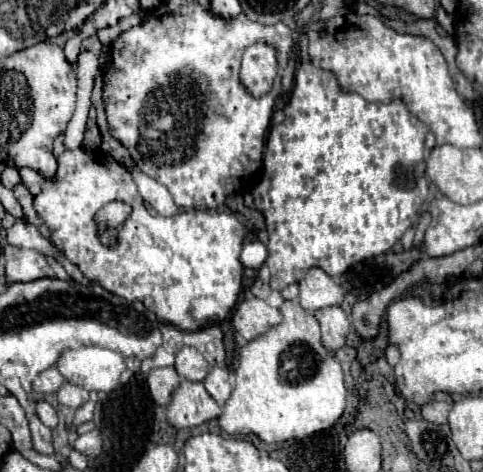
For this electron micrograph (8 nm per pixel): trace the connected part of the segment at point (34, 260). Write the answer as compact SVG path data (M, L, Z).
M6 245L4 259L6 259L6 281L8 283L30 283L34 279L56 277L46 257L40 255L38 251Z

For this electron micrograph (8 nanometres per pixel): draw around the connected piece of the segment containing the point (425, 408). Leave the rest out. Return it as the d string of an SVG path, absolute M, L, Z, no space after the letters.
M430 401L430 403L422 405L422 417L424 417L426 421L436 423L436 425L446 423L448 411L450 411L450 405L448 405L446 401Z

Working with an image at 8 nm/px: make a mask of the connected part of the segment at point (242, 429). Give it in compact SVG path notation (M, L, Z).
M284 301L280 307L282 321L270 331L248 341L240 349L240 361L236 367L236 385L230 399L224 405L224 411L212 423L218 425L228 435L256 435L264 443L284 443L290 440L302 440L332 427L346 407L346 385L344 371L330 351L324 349L320 339L320 325L314 315L308 317L308 311L296 301Z

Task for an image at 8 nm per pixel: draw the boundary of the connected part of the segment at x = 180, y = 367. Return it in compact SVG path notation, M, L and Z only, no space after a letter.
M182 347L176 353L176 371L182 379L188 381L202 381L208 373L208 363L204 359L204 355L194 349L194 347Z

